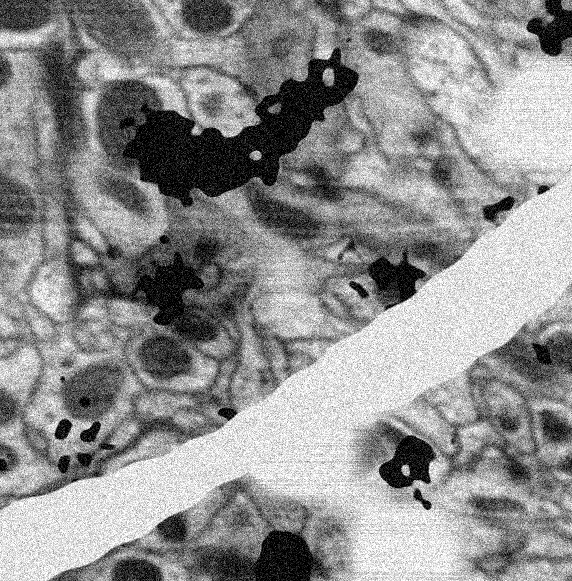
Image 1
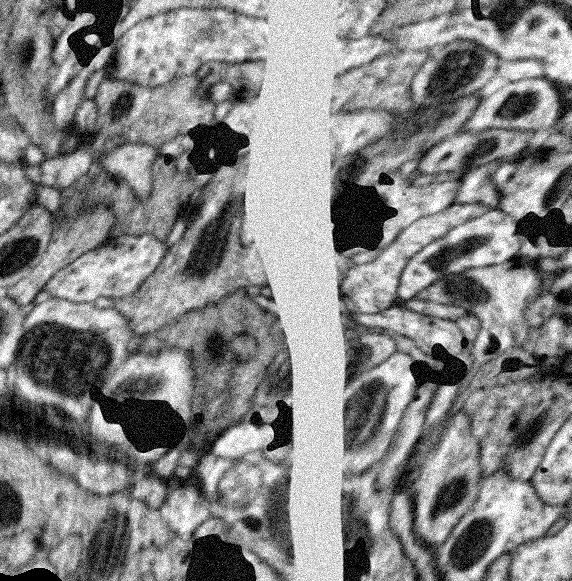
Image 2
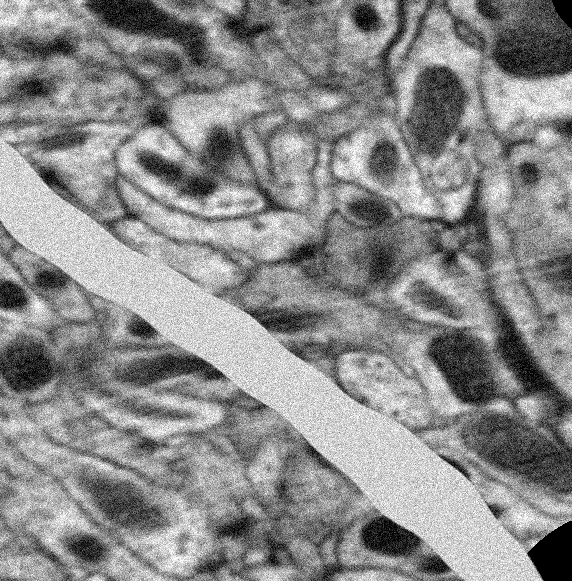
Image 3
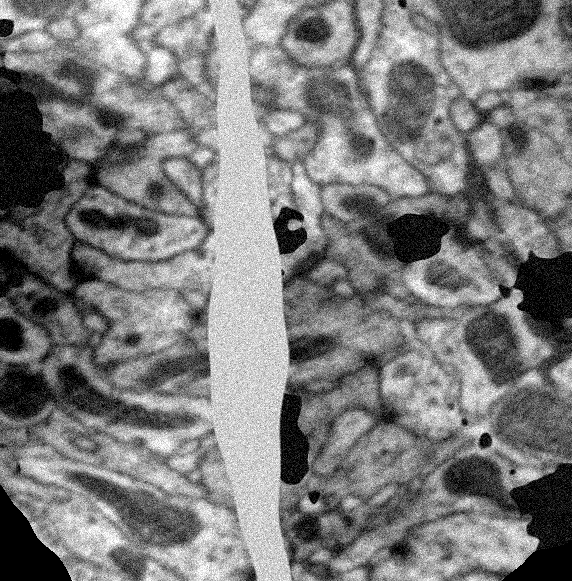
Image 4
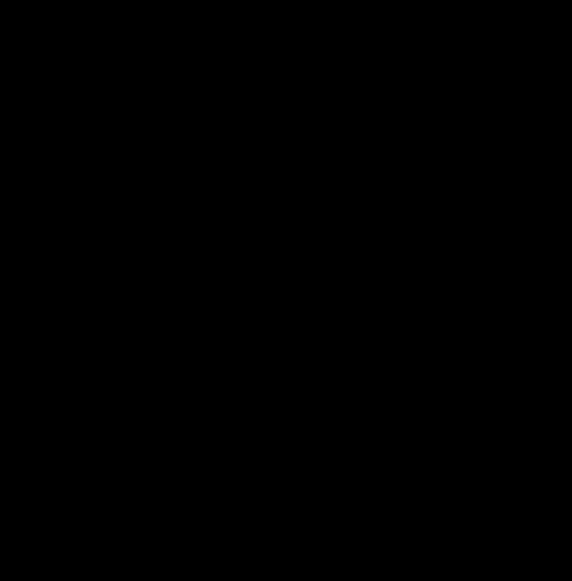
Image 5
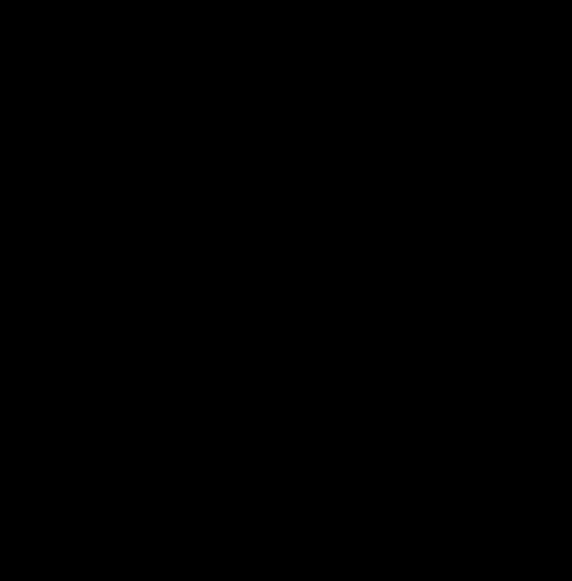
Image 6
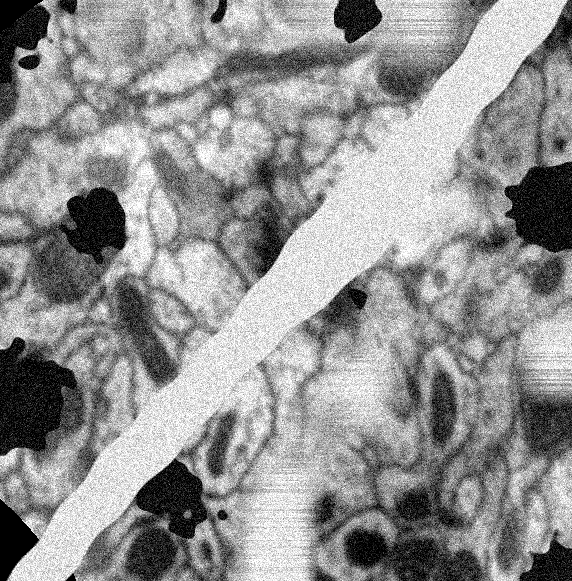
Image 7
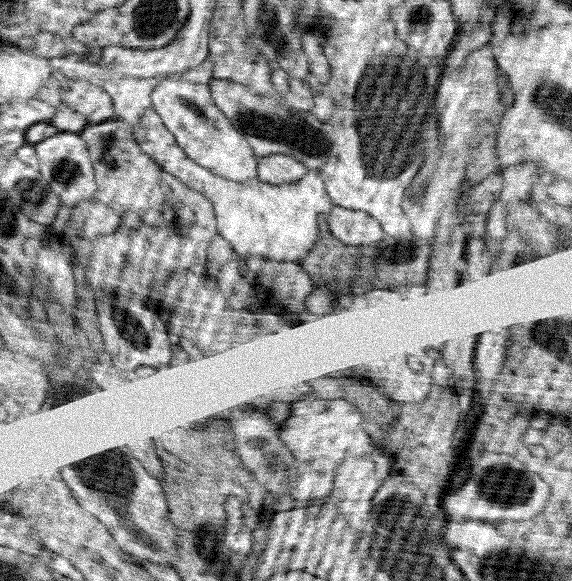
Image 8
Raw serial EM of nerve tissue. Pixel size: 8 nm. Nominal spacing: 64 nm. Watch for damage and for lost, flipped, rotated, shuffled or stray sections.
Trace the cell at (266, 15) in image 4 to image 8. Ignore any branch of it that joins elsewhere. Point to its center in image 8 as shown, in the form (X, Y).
(383, 127)

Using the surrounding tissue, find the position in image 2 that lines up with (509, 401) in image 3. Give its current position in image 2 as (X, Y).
(6, 363)

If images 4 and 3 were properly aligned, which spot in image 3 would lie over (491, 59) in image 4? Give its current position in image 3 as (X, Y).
(530, 89)

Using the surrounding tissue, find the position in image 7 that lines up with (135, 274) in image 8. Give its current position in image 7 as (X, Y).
(408, 420)

